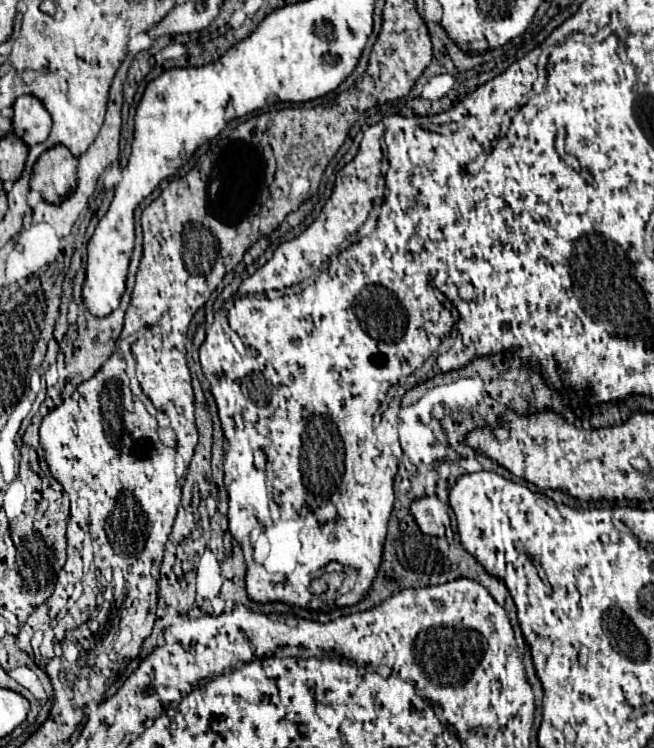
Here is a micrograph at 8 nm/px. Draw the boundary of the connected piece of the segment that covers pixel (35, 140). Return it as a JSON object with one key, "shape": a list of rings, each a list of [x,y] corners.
{"shape":[[[19,96],[13,104],[13,134],[21,138],[27,146],[45,142],[51,132],[51,116],[35,96]]]}

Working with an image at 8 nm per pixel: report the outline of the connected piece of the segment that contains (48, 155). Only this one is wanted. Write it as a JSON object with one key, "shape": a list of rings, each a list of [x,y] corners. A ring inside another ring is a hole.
{"shape":[[[55,146],[43,152],[33,166],[31,190],[37,190],[45,202],[57,204],[69,198],[69,194],[73,194],[75,188],[77,188],[77,160],[73,158],[73,154],[65,146]]]}

